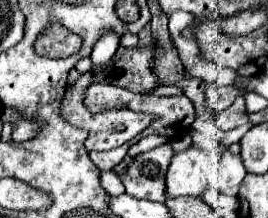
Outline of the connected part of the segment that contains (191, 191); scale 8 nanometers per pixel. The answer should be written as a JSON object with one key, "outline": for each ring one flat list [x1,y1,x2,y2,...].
{"outline":[[189,147,175,155,165,175,165,195,175,197,199,197,207,189,209,155,201,149]]}

